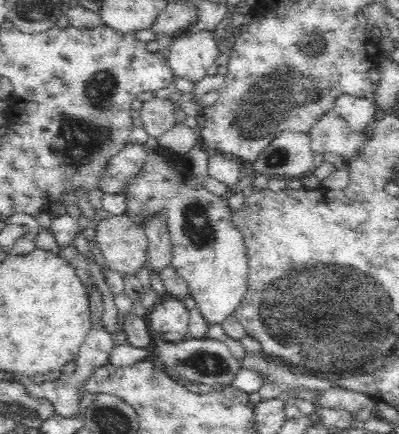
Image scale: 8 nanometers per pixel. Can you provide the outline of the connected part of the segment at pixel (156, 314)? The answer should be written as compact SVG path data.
M181 299L158 303L147 313L147 320L154 339L160 337L172 343L187 339L189 310Z

